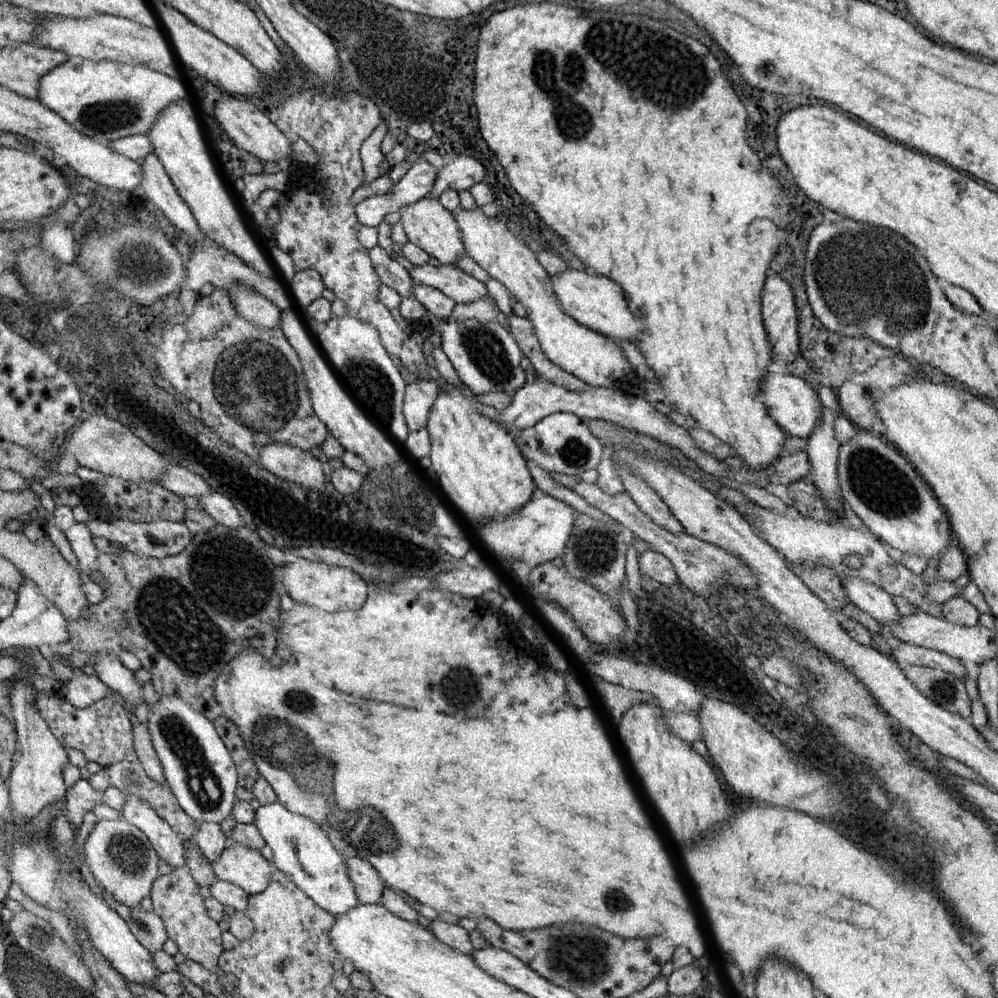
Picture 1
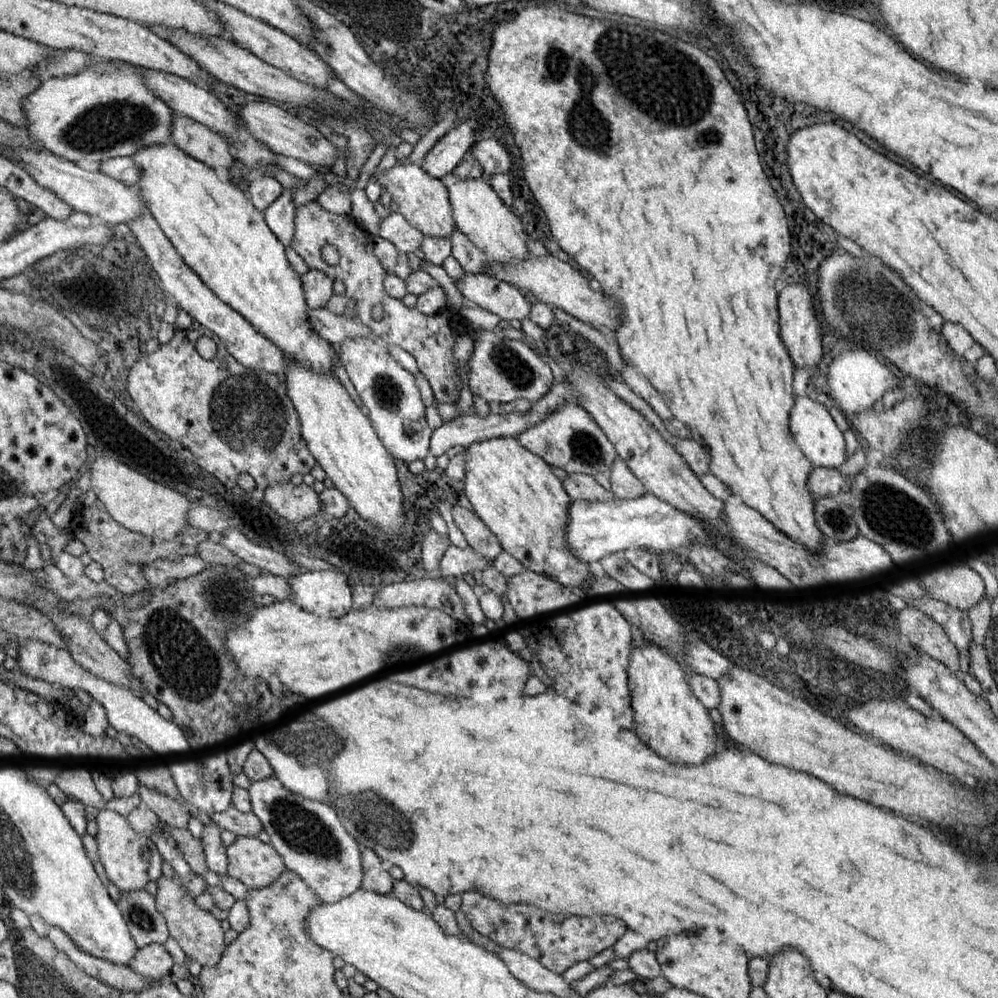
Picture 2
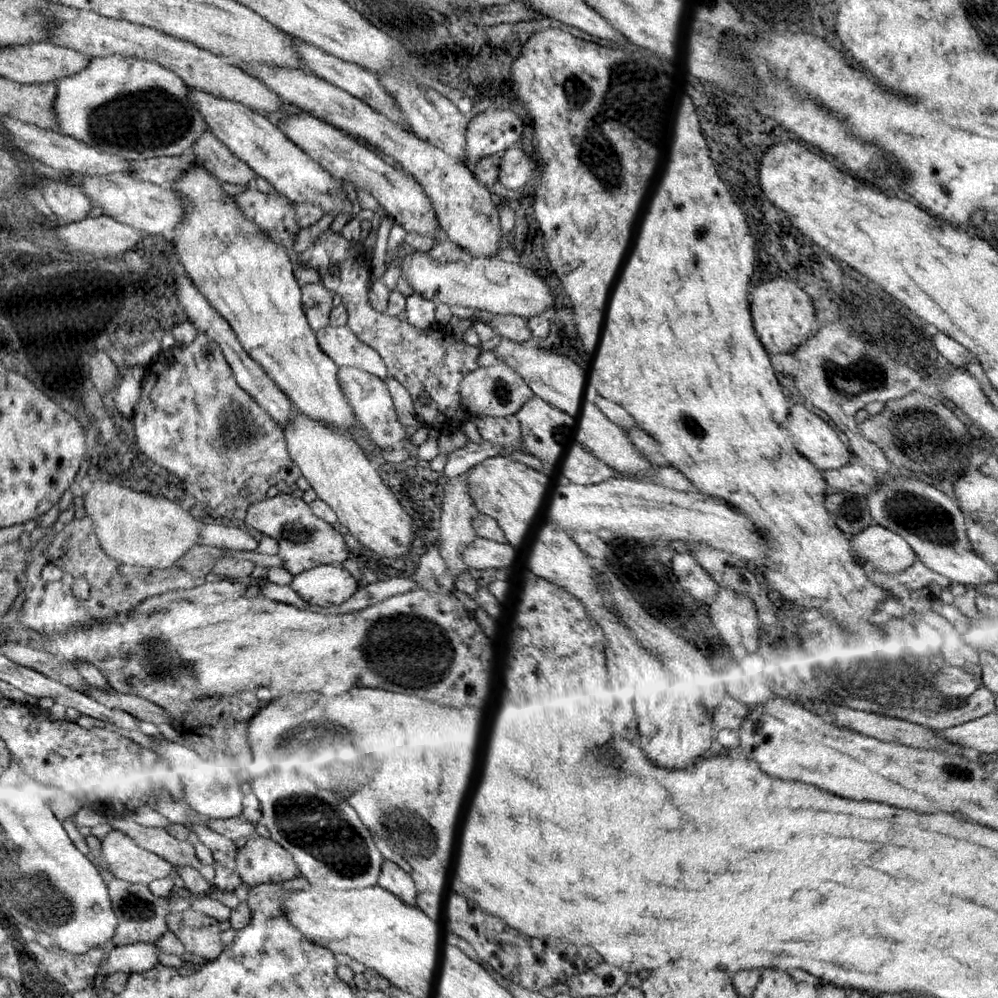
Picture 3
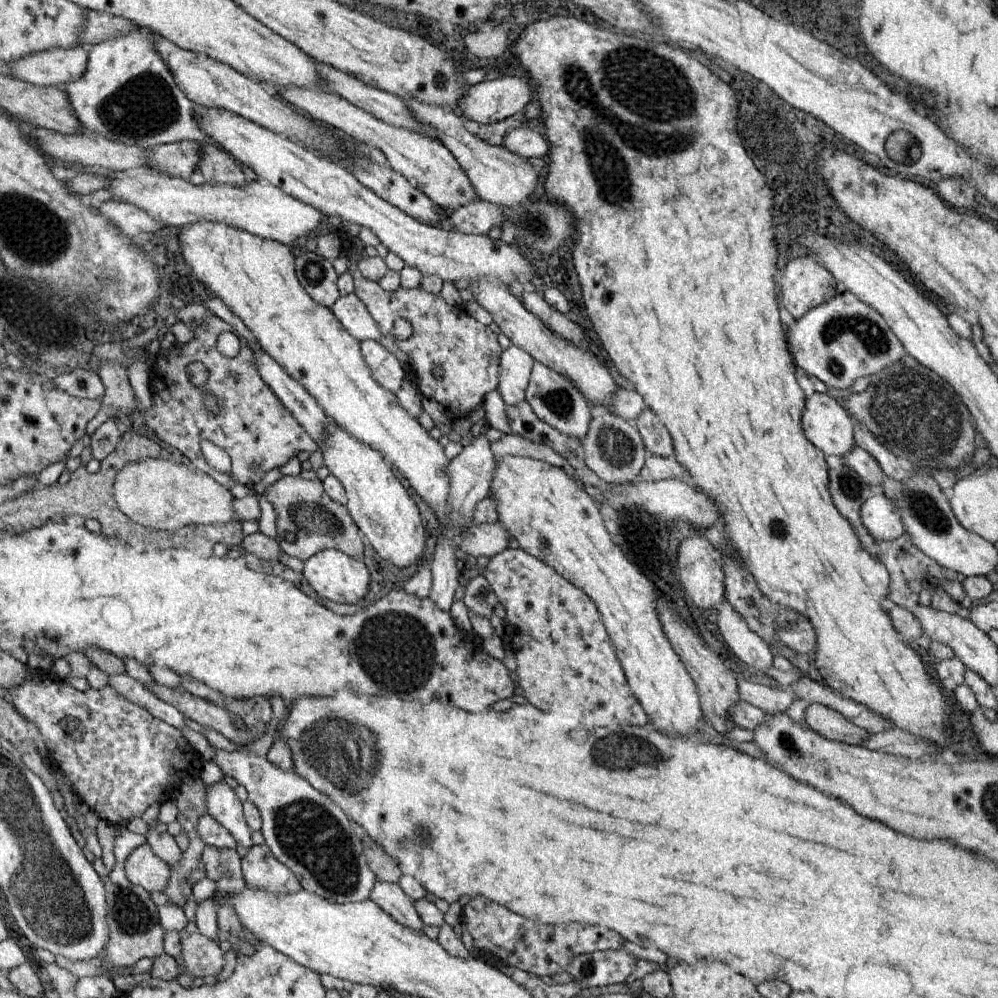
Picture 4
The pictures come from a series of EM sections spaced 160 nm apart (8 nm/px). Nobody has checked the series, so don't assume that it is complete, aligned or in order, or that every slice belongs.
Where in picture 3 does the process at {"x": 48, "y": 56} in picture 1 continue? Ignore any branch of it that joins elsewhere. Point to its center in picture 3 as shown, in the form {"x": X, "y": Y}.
{"x": 34, "y": 105}

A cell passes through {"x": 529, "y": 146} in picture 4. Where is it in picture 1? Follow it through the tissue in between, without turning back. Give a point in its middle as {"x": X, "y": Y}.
{"x": 462, "y": 173}

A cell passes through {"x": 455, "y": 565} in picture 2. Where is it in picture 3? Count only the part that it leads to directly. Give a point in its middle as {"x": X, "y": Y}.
{"x": 488, "y": 553}

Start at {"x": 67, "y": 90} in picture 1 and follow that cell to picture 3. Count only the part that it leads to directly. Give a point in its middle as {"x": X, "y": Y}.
{"x": 126, "y": 107}

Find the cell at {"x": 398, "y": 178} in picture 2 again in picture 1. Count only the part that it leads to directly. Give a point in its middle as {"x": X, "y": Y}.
{"x": 428, "y": 225}

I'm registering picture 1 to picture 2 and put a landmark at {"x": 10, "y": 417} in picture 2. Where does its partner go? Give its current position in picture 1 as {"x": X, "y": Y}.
{"x": 10, "y": 379}

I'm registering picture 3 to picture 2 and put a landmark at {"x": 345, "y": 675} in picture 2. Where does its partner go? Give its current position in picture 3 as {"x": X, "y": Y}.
{"x": 337, "y": 657}

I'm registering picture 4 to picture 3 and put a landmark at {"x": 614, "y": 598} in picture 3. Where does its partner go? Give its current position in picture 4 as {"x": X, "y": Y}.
{"x": 632, "y": 598}

